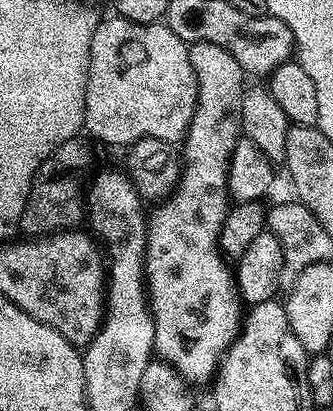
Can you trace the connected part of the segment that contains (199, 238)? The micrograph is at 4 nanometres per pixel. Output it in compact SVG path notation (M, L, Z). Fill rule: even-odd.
M215 43L189 45L191 67L197 80L197 107L183 146L183 170L176 192L166 202L158 204L149 217L149 243L145 248L147 296L151 304L155 335L153 344L160 360L174 367L187 381L208 382L216 374L226 349L243 324L243 302L237 295L234 274L225 266L219 250L221 224L231 208L229 195L229 160L241 132L241 104L247 88L247 75L235 63L231 51L215 47Z

